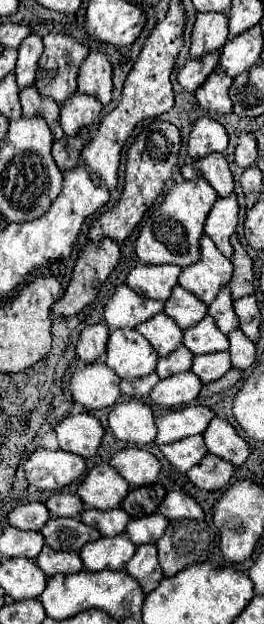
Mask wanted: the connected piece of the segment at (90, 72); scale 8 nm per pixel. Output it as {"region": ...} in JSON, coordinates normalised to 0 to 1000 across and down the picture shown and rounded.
{"region":[[[356,80],[333,87],[295,115],[295,147],[364,154],[386,167],[424,160],[424,103],[402,83]]]}

